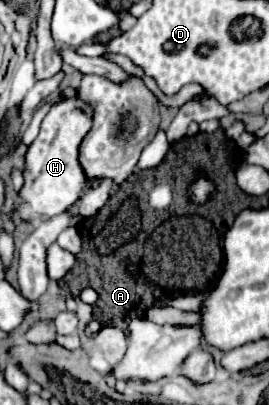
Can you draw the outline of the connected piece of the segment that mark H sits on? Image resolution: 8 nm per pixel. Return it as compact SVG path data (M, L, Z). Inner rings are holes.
M78 92L74 96L54 102L50 112L44 116L40 134L26 154L26 170L24 170L26 182L20 192L20 202L16 204L16 214L26 222L34 222L42 218L48 220L56 214L74 208L80 196L88 188L98 184L98 180L86 176L78 158L80 144L92 128L92 116L94 116L94 106L82 100Z

